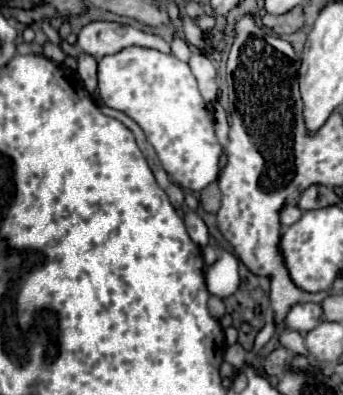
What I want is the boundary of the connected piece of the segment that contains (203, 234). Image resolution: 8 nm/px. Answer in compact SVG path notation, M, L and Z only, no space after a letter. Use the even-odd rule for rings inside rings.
M189 212L189 214L185 216L185 226L187 226L189 238L191 238L199 248L205 248L205 246L207 246L207 240L209 240L205 222L203 222L195 212Z

